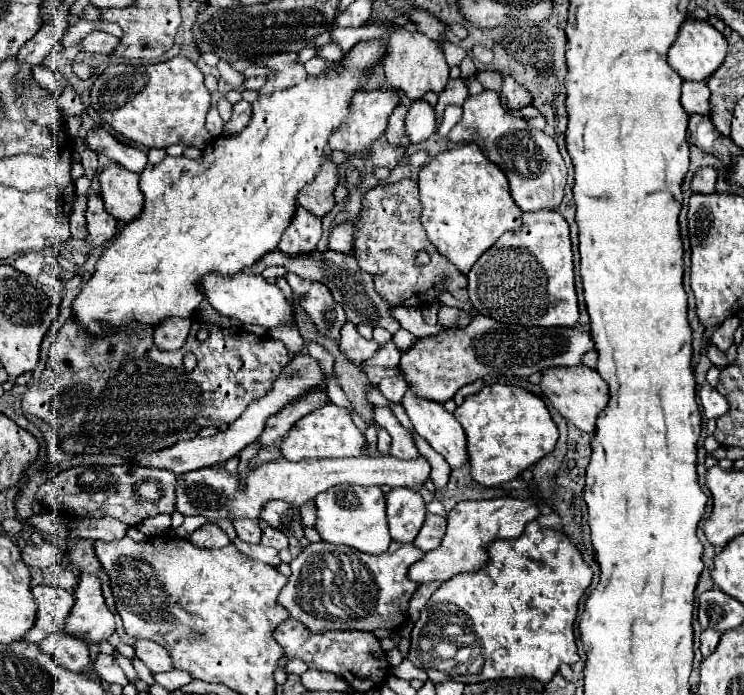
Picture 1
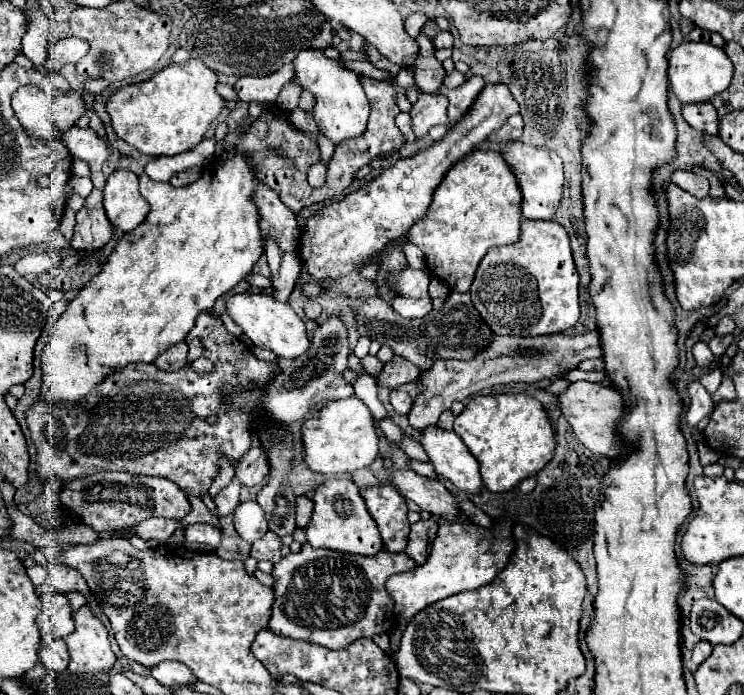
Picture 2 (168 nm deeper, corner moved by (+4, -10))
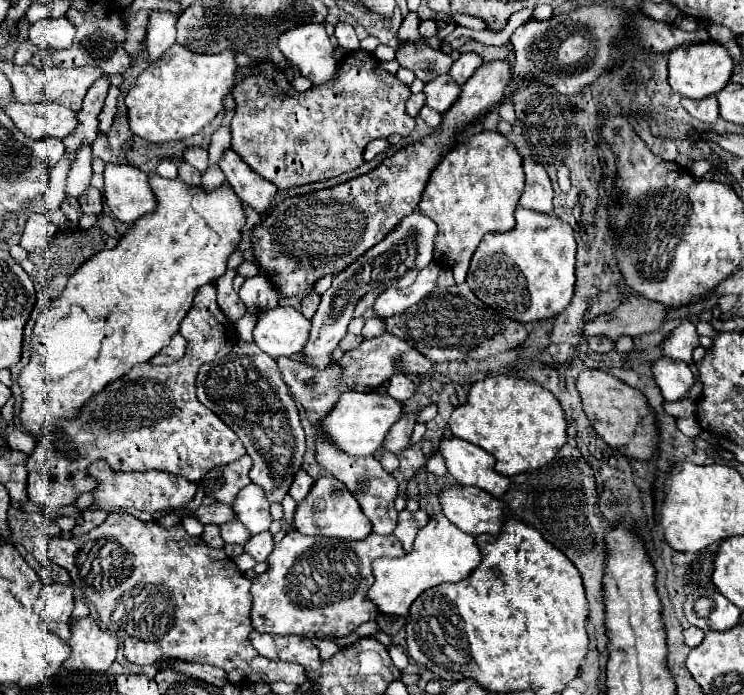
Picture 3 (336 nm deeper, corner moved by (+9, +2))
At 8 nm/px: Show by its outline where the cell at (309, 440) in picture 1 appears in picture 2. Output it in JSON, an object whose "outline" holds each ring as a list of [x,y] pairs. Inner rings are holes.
{"outline":[[[350,396],[346,400],[328,402],[312,418],[302,424],[302,448],[304,464],[318,474],[342,474],[366,468],[378,456],[378,436],[374,430],[374,418],[368,406]]]}

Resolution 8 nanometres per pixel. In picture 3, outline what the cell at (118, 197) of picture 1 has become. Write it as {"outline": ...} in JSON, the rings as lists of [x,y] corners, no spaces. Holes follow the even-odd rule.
{"outline":[[[105,164],[105,198],[113,216],[129,224],[157,210],[149,174],[129,164]]]}

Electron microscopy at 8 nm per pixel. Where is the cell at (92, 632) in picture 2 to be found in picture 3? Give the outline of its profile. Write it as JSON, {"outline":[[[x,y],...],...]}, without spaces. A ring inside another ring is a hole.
{"outline":[[[87,616],[79,622],[71,624],[71,658],[65,660],[67,670],[91,670],[91,672],[107,672],[115,660],[117,638],[103,632],[97,622]]]}

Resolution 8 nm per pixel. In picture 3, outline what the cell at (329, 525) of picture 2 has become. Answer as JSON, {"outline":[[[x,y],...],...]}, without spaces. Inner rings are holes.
{"outline":[[[321,476],[305,500],[297,504],[295,510],[295,528],[301,534],[309,536],[329,536],[329,538],[343,538],[343,540],[363,540],[371,534],[371,522],[363,514],[357,500],[351,496],[351,492],[345,488],[343,482],[339,482],[333,476]]]}

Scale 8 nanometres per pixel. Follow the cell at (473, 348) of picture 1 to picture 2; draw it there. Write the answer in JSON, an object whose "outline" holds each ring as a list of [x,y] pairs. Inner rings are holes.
{"outline":[[[598,332],[568,336],[568,334],[550,334],[550,336],[534,336],[534,338],[520,338],[520,336],[498,336],[494,334],[494,340],[486,352],[478,352],[474,360],[434,360],[434,364],[428,370],[420,372],[420,384],[424,386],[424,392],[416,396],[408,420],[414,428],[422,430],[428,424],[436,424],[440,414],[452,406],[452,402],[468,400],[470,396],[492,388],[496,384],[512,384],[512,382],[524,382],[534,384],[540,380],[550,380],[566,370],[576,368],[582,360],[588,358],[600,358],[600,336]]]}

